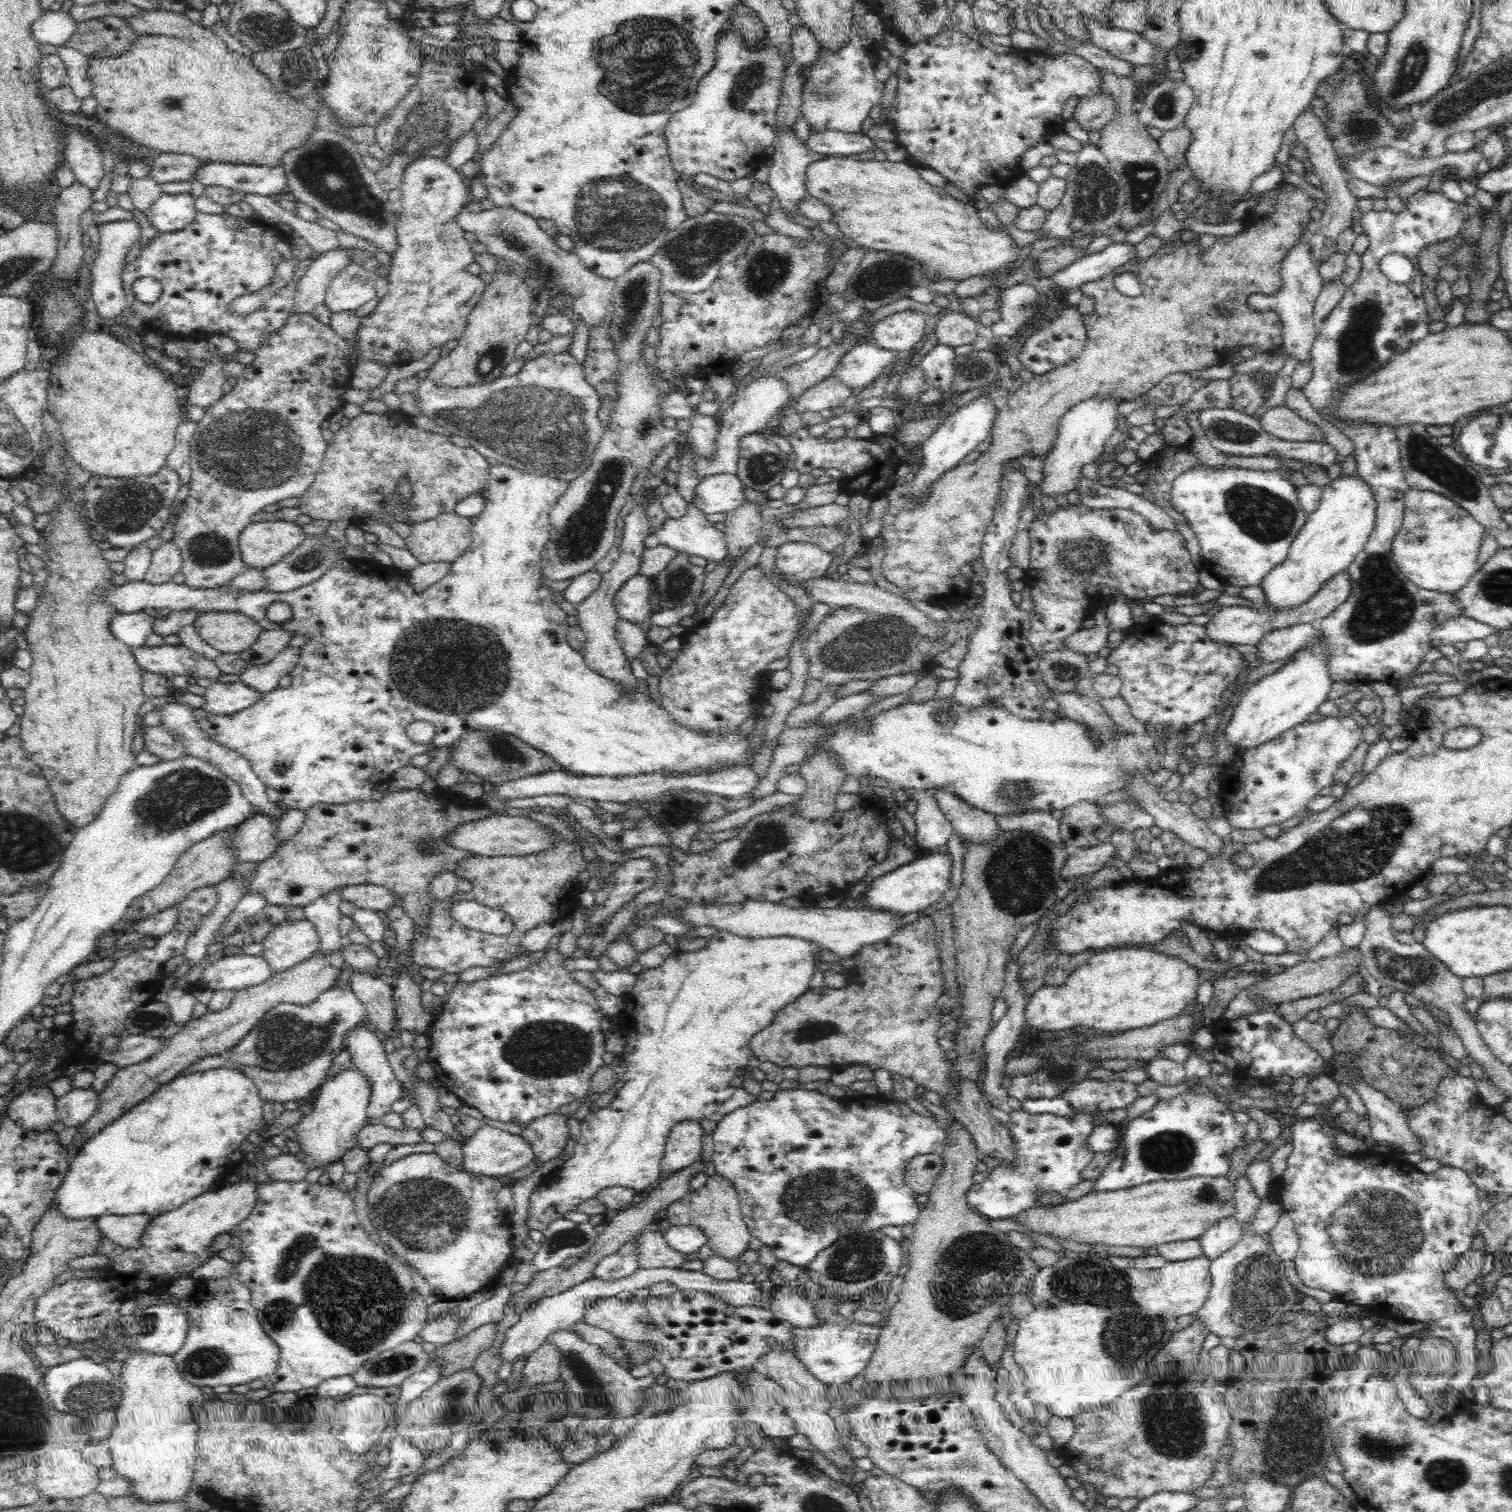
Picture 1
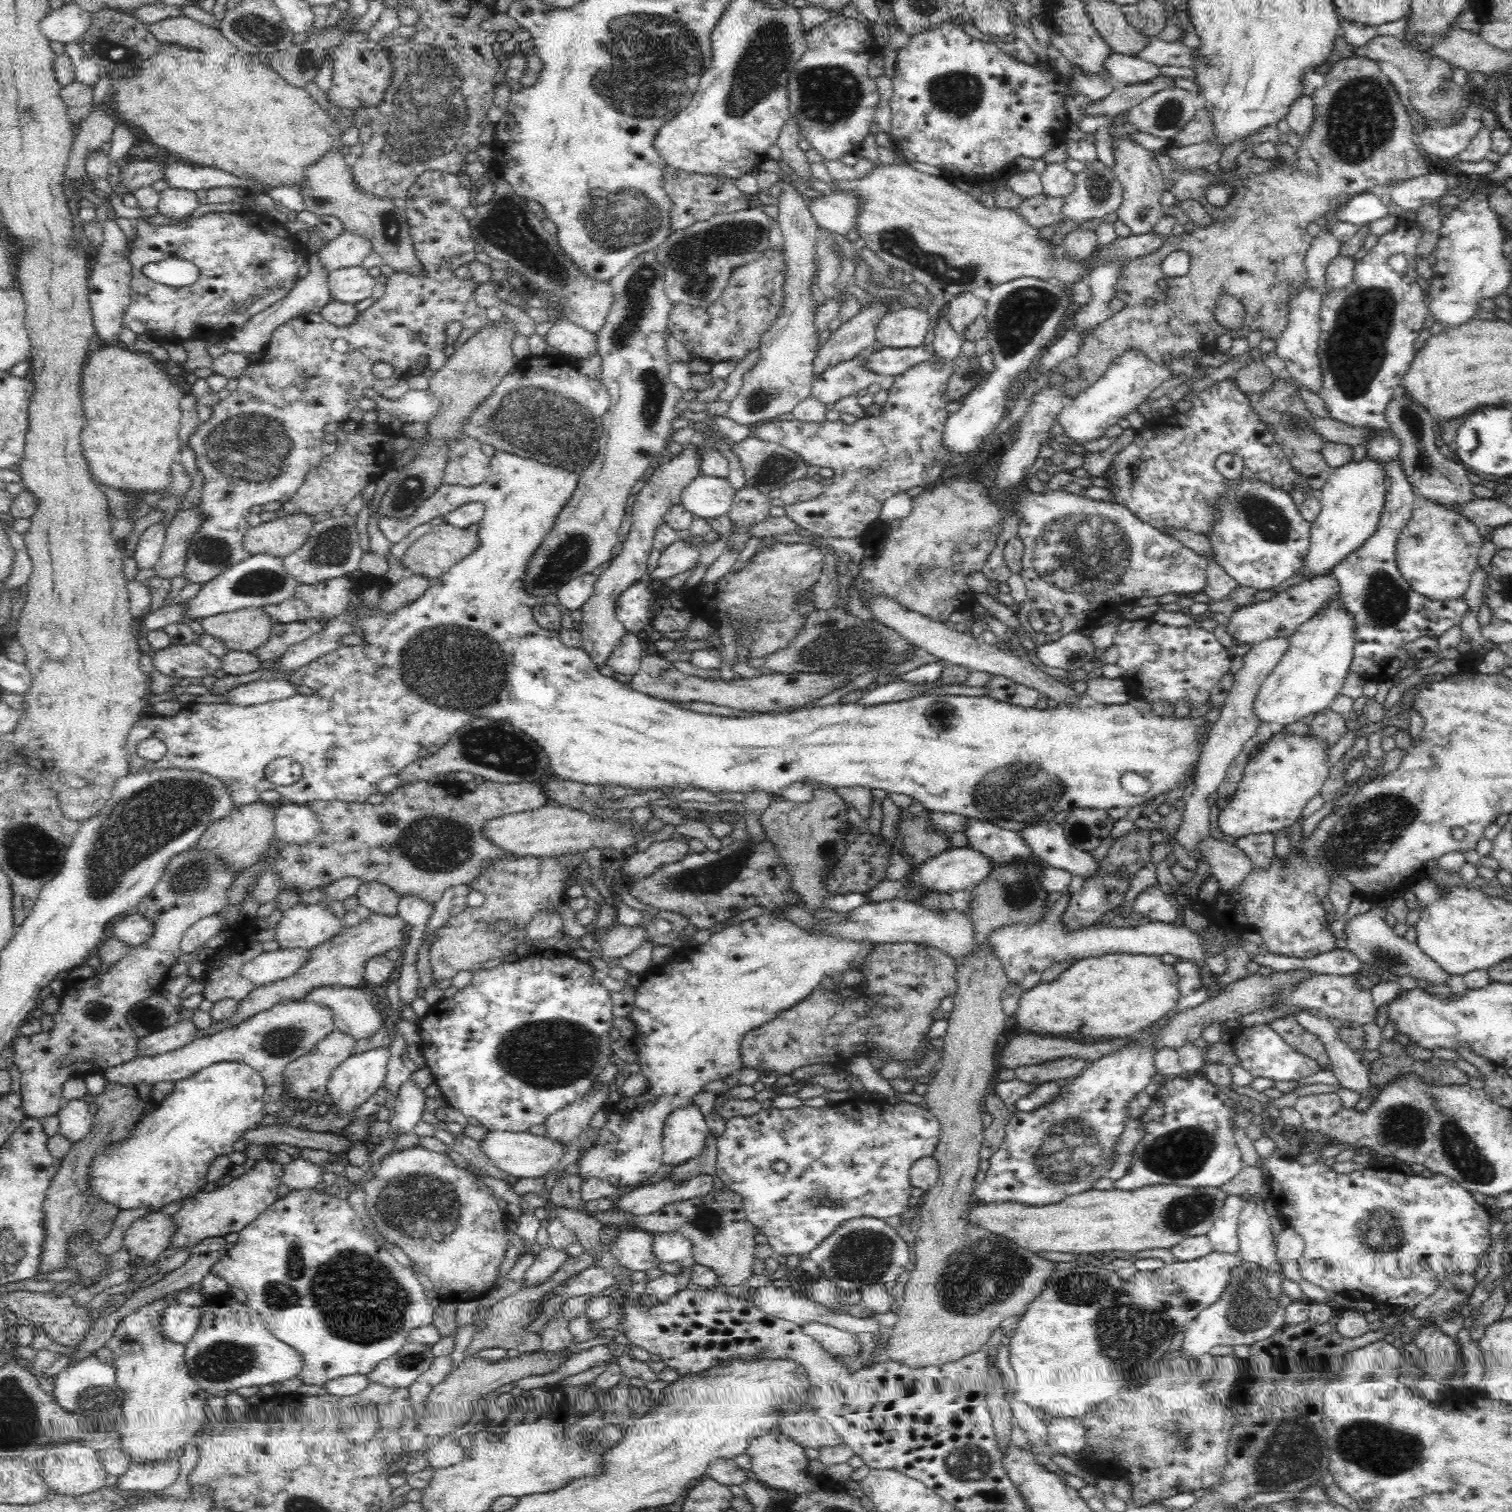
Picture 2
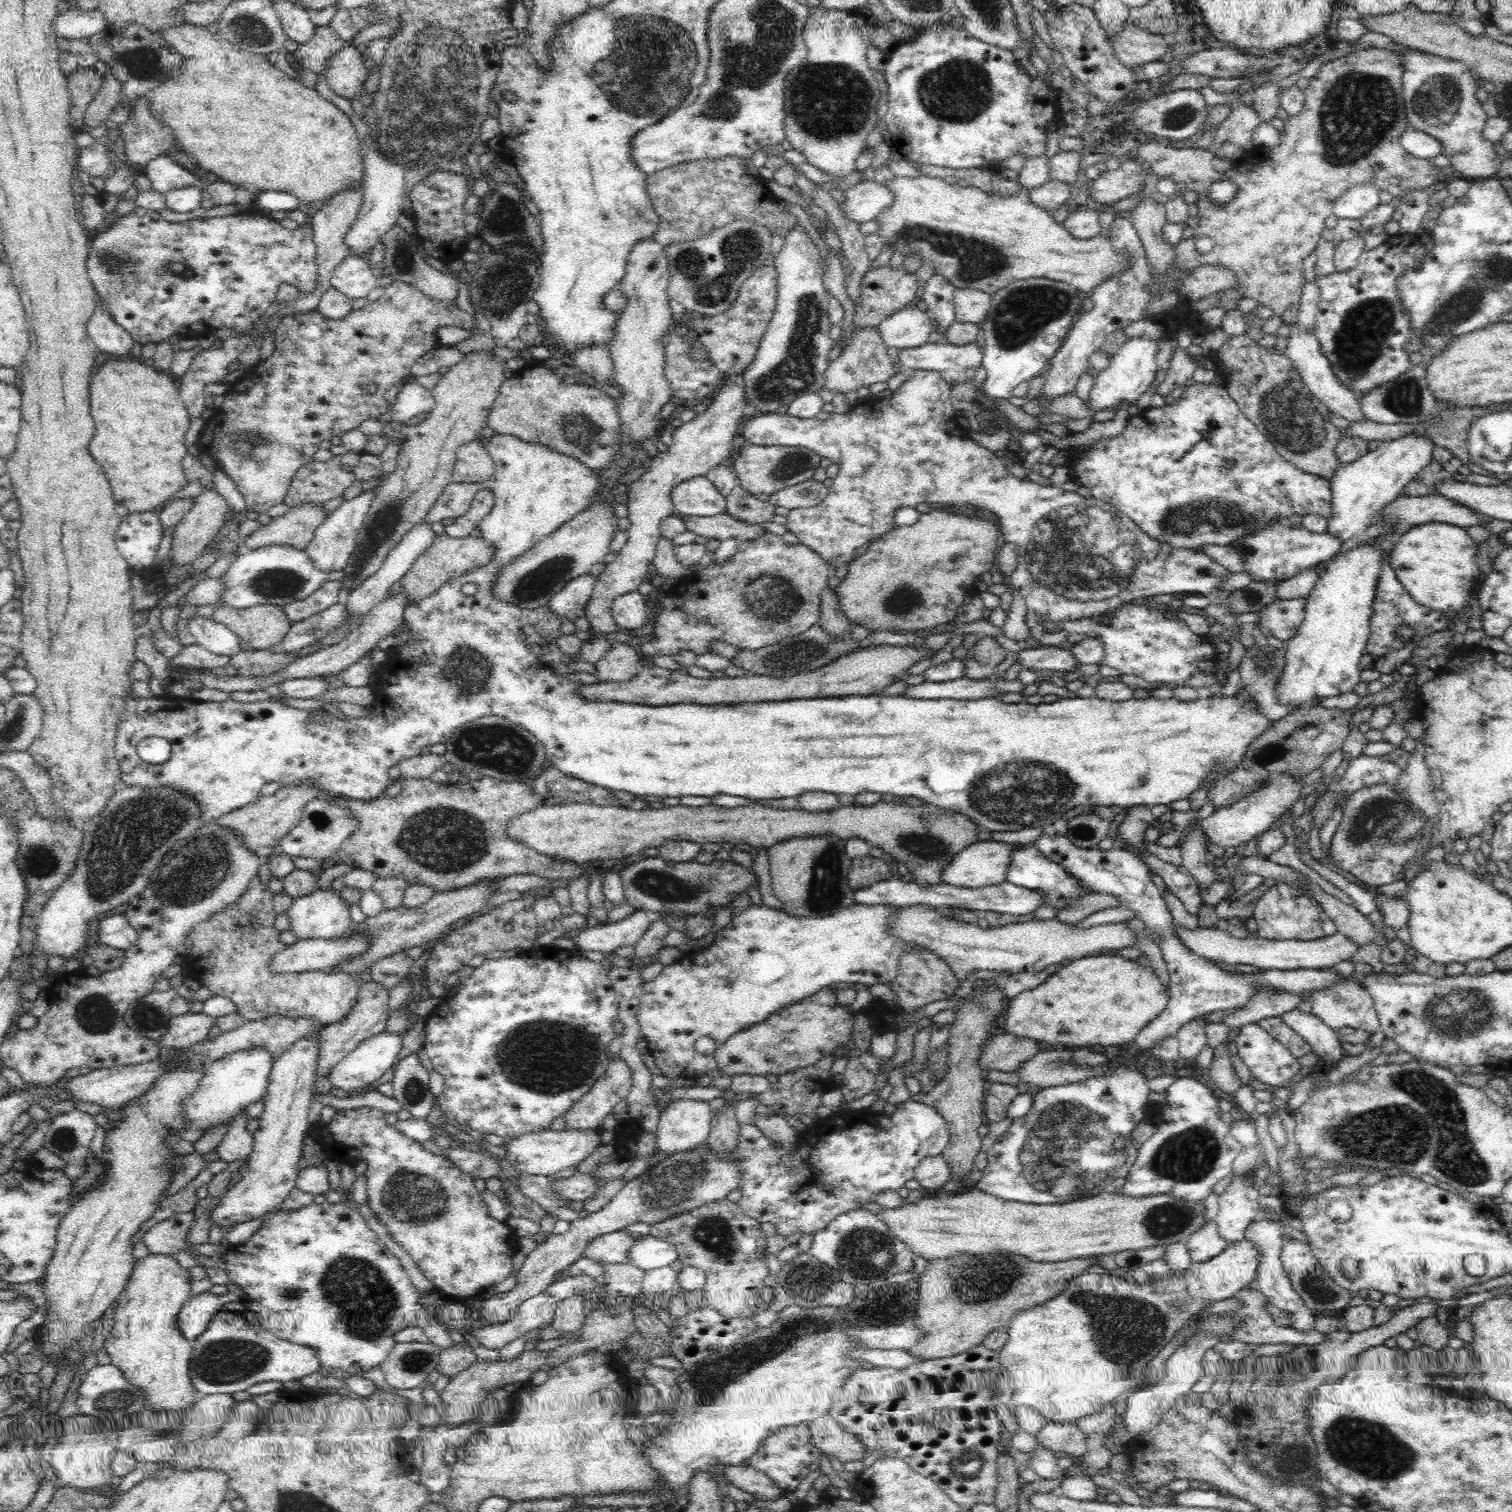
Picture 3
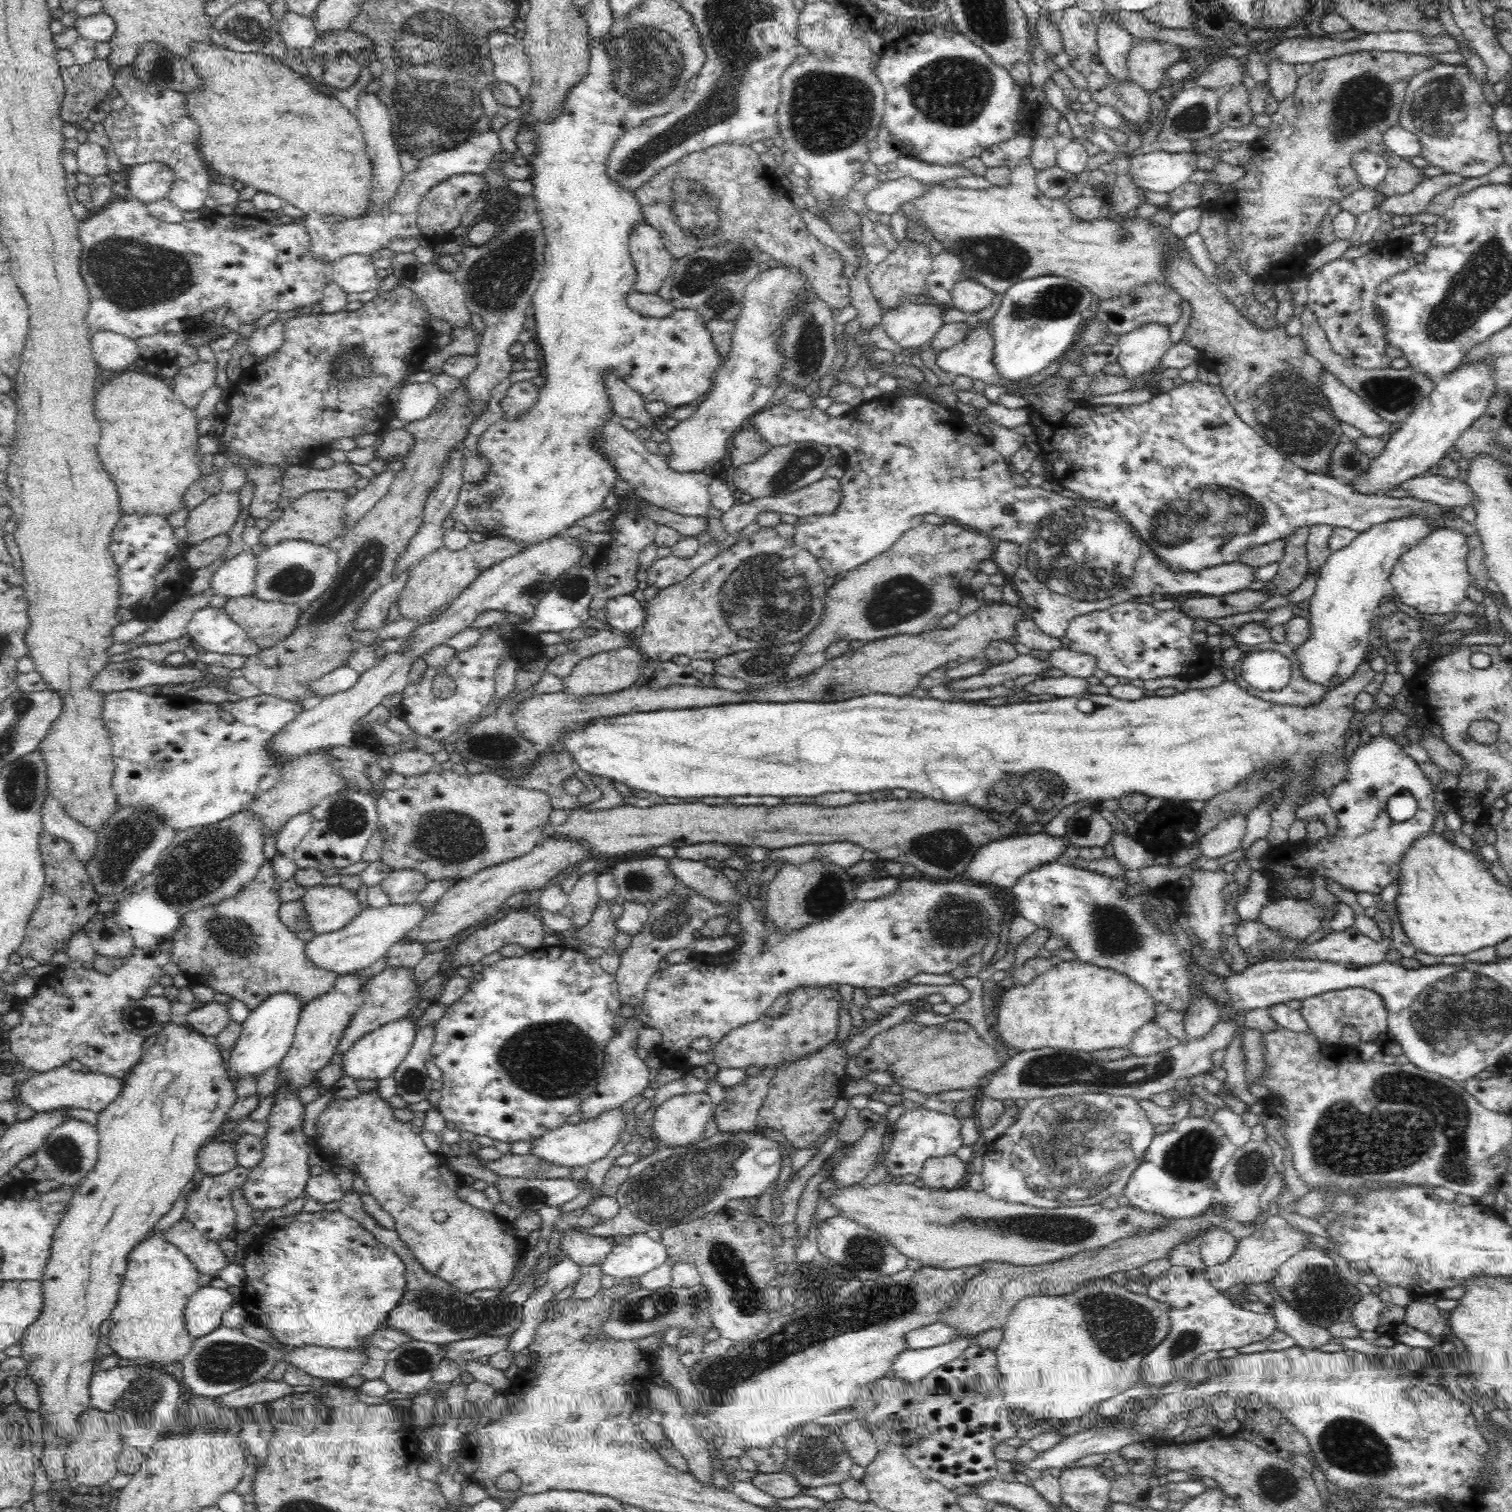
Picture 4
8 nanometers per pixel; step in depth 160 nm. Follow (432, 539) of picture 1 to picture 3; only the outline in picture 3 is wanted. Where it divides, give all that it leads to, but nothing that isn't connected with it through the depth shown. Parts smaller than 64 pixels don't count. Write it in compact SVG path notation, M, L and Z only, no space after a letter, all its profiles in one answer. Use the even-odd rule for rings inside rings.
M446 534L438 535L434 544L416 559L412 568L401 580L403 592L406 595L406 606L434 594L441 586L444 586L444 583L487 565L494 553L494 545L482 538L454 539L449 538Z

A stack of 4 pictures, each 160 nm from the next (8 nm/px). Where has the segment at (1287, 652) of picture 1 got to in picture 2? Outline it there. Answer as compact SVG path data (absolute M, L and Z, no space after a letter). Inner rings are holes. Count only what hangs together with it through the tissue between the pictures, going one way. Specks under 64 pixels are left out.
M1287 638L1263 640L1253 645L1235 666L1233 685L1221 708L1221 714L1210 729L1207 740L1204 742L1204 746L1202 746L1201 756L1195 773L1186 782L1186 787L1182 794L1185 808L1181 812L1182 824L1180 824L1175 833L1174 840L1178 843L1178 846L1186 849L1188 853L1199 852L1199 844L1211 836L1211 806L1208 803L1208 796L1219 789L1234 759L1243 751L1246 742L1256 734L1261 724L1261 721L1255 715L1255 700L1260 690L1260 685L1264 682L1264 679L1272 674L1282 655L1286 652L1286 648L1288 648Z

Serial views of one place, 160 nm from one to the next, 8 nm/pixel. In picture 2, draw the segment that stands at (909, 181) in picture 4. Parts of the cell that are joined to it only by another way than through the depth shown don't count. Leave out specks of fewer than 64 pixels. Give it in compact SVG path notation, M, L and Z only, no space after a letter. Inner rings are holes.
M829 191L818 202L812 202L809 211L820 228L844 236L856 224L860 199L852 191Z

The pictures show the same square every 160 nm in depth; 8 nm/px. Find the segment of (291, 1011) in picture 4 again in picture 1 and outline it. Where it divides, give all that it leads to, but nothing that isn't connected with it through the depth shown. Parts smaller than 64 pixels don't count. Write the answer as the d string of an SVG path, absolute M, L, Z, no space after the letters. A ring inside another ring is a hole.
M227 1066L214 1067L204 1071L197 1071L185 1076L175 1076L168 1084L156 1089L148 1098L139 1102L132 1110L118 1117L114 1122L105 1126L98 1134L95 1134L88 1142L84 1143L84 1148L78 1152L78 1156L72 1158L69 1162L69 1170L64 1175L61 1185L57 1188L53 1204L59 1208L59 1211L74 1220L82 1220L90 1216L101 1217L104 1215L130 1216L133 1214L146 1214L157 1217L170 1210L182 1206L184 1202L210 1191L216 1186L217 1178L222 1174L222 1168L230 1163L228 1156L238 1151L238 1146L246 1140L250 1132L259 1133L270 1124L265 1124L264 1109L266 1104L260 1098L257 1086L243 1072Z

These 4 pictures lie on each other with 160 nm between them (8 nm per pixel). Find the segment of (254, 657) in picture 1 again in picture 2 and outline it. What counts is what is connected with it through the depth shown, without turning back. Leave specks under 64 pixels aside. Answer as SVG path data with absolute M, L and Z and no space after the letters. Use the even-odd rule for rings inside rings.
M306 618L291 623L275 623L270 638L255 651L260 660L274 660L281 657L291 646L300 644L312 635L318 634L324 624L315 618Z

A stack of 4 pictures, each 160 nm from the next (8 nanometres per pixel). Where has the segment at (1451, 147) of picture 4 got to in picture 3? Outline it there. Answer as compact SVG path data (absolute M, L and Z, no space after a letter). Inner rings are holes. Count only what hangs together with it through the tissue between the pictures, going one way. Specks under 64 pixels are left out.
M1400 48L1388 50L1394 50L1404 59L1403 101L1408 126L1434 137L1442 147L1440 154L1446 156L1453 170L1464 174L1465 179L1495 177L1503 157L1494 151L1494 142L1483 135L1489 116L1477 97L1478 77L1466 64L1456 60L1412 50L1405 54Z

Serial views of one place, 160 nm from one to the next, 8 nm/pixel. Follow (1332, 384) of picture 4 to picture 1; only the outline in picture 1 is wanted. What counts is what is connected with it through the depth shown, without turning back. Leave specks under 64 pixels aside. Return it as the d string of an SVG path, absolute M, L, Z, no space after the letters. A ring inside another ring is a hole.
M1305 235L1306 239L1299 240L1286 255L1286 258L1282 261L1281 266L1281 277L1283 278L1283 283L1274 295L1262 295L1260 293L1255 295L1250 295L1246 301L1248 306L1251 307L1252 310L1255 311L1267 311L1273 310L1278 314L1279 319L1281 320L1282 332L1282 342L1279 347L1282 350L1282 354L1284 354L1284 358L1292 358L1298 365L1310 365L1311 362L1311 348L1313 347L1318 324L1315 322L1315 314L1314 314L1314 305L1316 304L1316 299L1320 294L1323 286L1322 277L1319 275L1319 270L1316 268L1314 261L1312 261L1312 257L1310 257L1310 243L1308 243L1307 235Z

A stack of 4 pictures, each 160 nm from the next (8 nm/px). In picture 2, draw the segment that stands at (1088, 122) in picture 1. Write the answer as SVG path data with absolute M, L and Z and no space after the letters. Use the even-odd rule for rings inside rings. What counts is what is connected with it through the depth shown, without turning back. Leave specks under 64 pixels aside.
M1160 75L1148 82L1140 82L1138 85L1127 85L1124 88L1111 92L1101 101L1091 102L1085 110L1087 116L1094 114L1108 114L1118 116L1120 113L1130 110L1133 106L1140 104L1152 94L1160 92L1165 88L1178 87L1175 83L1176 77Z

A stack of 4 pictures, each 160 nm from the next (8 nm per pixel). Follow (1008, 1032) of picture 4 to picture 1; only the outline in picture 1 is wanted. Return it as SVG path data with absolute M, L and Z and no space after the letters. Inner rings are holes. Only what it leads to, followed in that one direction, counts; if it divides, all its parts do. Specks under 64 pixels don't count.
M1115 947L1092 956L1088 962L1078 966L1064 980L1062 986L1044 985L1027 1000L1024 1008L1025 1024L1039 1031L1064 1030L1065 1028L1092 1028L1098 1032L1122 1033L1132 1029L1150 1027L1158 1022L1175 1018L1188 1006L1192 998L1197 997L1197 988L1201 983L1196 969L1180 958L1166 954L1156 954L1138 947Z

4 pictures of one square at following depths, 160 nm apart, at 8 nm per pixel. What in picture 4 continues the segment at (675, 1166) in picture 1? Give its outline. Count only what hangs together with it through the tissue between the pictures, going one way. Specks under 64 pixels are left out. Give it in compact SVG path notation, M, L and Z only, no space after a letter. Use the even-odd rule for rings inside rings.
M705 1091L668 1098L655 1109L654 1138L666 1146L684 1146L698 1141L715 1107Z

